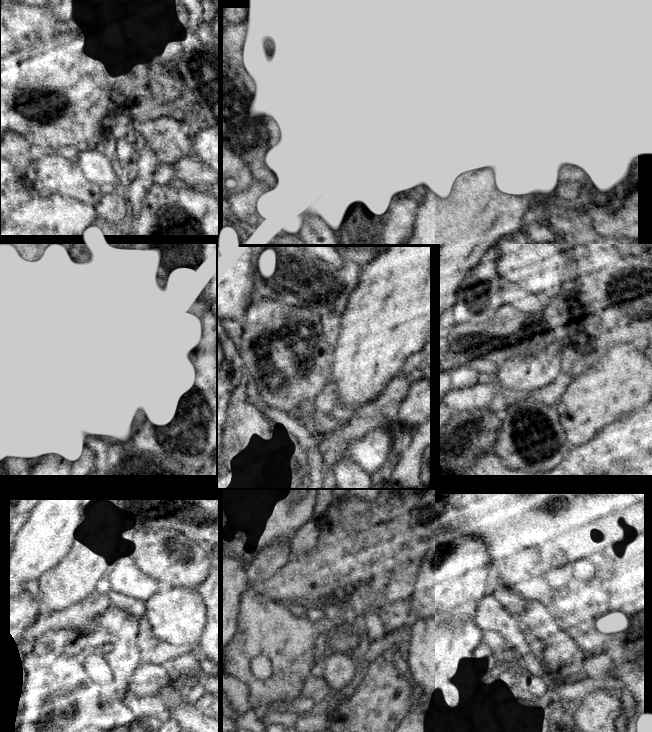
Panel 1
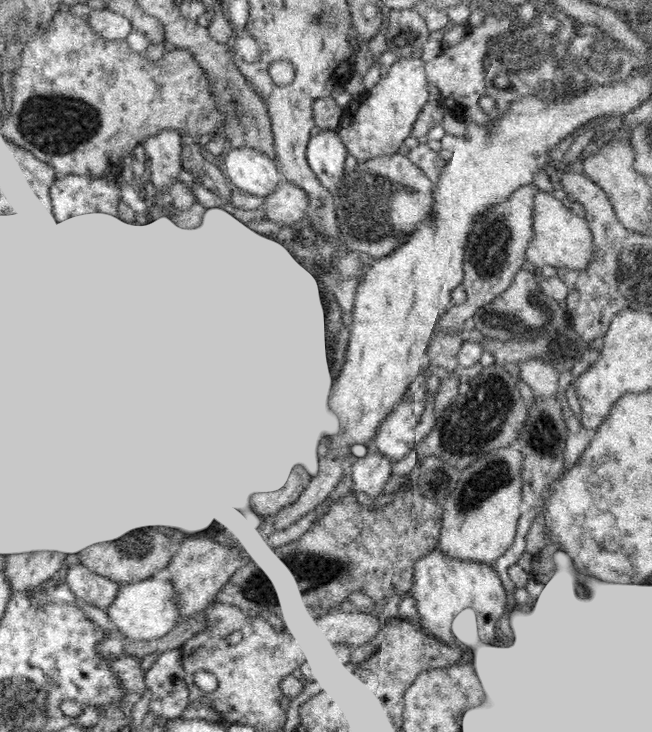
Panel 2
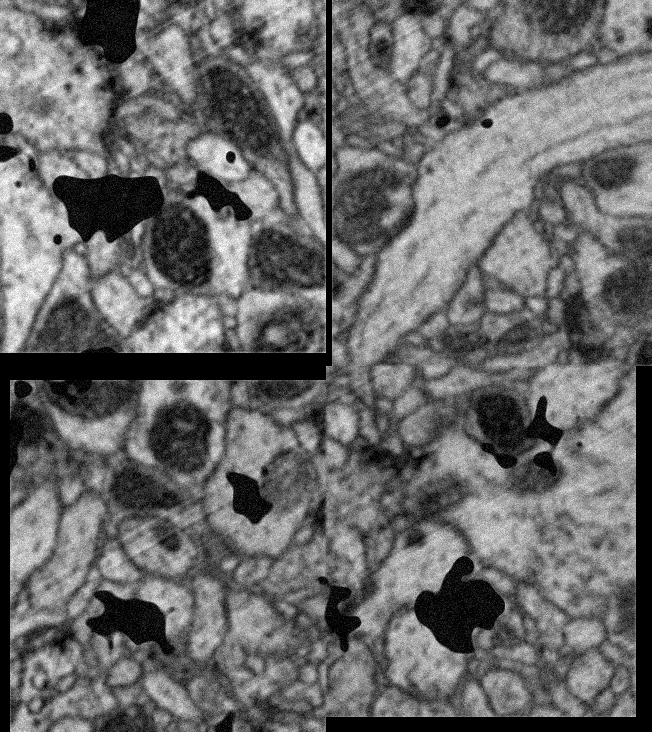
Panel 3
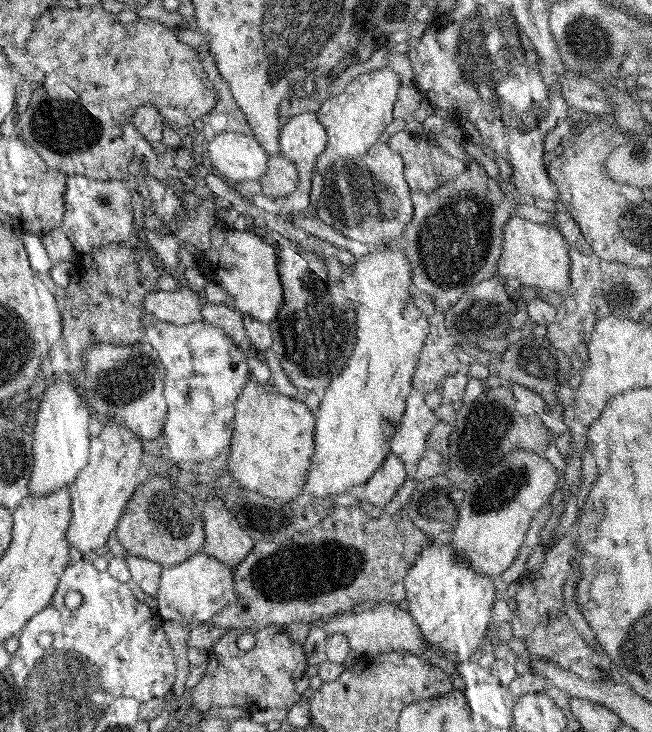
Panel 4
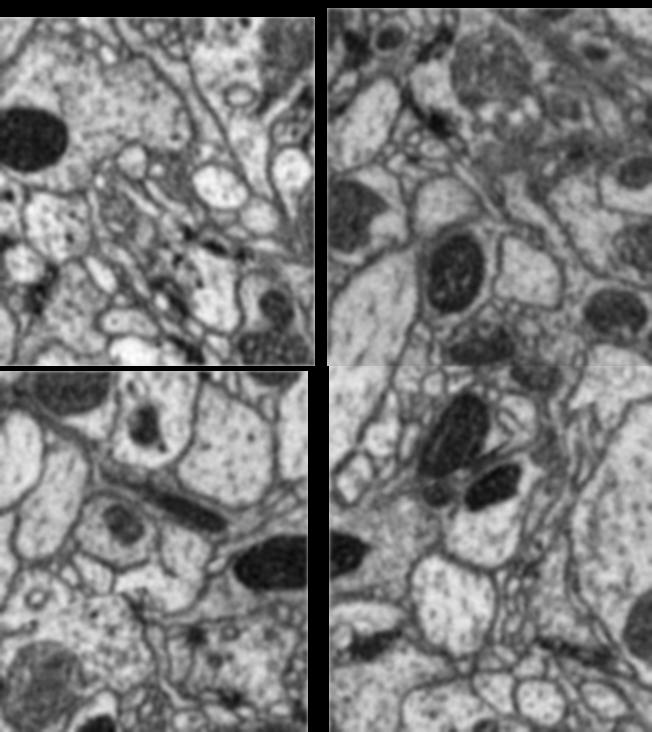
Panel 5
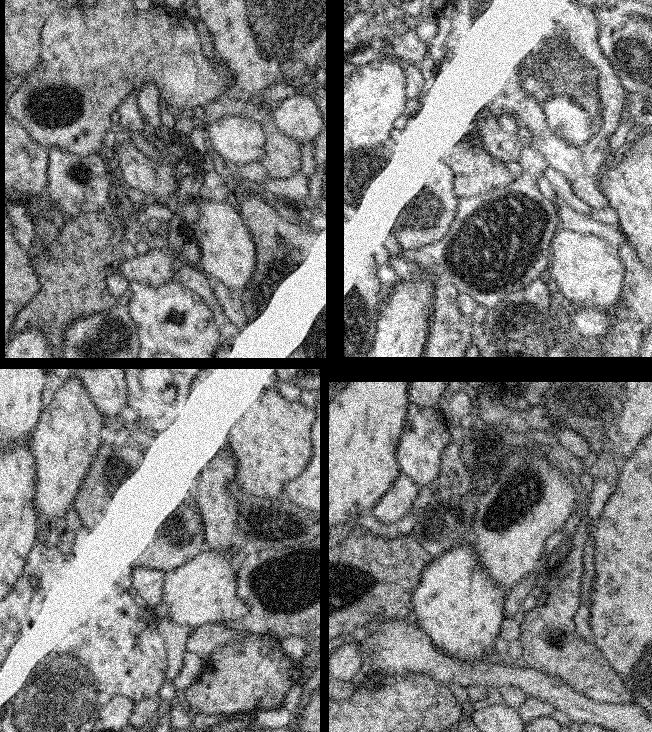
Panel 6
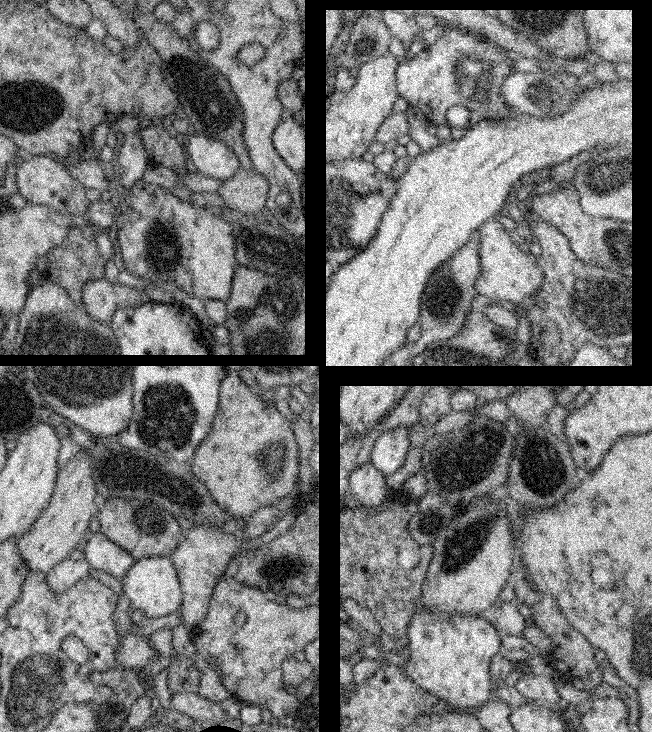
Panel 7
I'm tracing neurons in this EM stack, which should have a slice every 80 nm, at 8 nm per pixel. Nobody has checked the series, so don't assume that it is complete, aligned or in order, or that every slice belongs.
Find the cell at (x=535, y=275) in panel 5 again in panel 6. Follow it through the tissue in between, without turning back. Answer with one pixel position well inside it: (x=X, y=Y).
(x=589, y=272)

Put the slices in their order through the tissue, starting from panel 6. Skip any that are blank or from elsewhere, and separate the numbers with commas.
6, 4, 5, 2, 7, 1, 3

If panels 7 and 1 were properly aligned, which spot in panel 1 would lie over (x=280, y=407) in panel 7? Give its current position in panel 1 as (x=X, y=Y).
(x=291, y=420)

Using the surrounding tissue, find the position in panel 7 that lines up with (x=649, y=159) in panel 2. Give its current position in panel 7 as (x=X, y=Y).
(x=601, y=196)

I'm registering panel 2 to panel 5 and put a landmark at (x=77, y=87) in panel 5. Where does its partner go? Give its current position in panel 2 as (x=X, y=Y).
(x=113, y=70)

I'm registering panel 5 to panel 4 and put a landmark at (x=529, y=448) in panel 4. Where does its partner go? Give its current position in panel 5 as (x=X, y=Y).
(x=533, y=434)

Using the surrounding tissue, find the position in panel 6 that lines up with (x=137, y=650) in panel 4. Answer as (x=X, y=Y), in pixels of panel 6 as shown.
(x=130, y=653)

